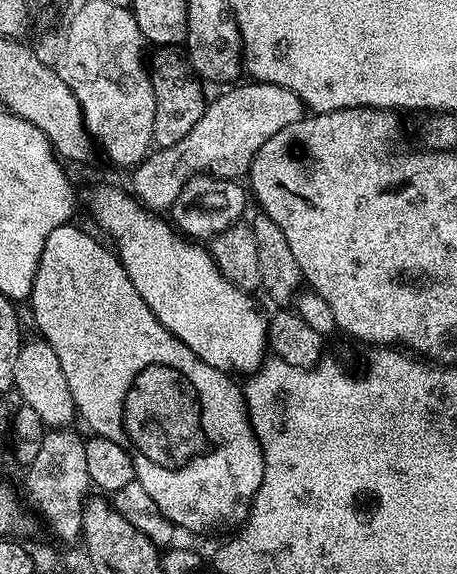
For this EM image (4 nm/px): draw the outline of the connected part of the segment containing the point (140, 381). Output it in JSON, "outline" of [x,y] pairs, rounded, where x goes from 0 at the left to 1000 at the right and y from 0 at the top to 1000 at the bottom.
{"outline":[[[164,390],[127,394],[116,397],[116,404],[107,404],[107,418],[98,418],[98,432],[90,439],[90,453],[77,476],[77,493],[63,521],[68,547],[77,552],[77,568],[94,580],[88,582],[92,594],[105,596],[116,606],[133,634],[133,648],[142,648],[142,662],[151,669],[151,683],[160,683],[171,726],[190,733],[201,758],[247,767],[247,774],[265,774],[265,780],[287,789],[295,838],[309,843],[309,850],[317,850],[317,857],[326,857],[326,864],[335,864],[344,885],[352,885],[352,892],[385,920],[394,925],[411,923],[418,930],[444,930],[468,916],[516,915],[514,918],[521,918],[538,911],[558,873],[562,850],[571,850],[575,841],[575,789],[549,744],[549,726],[540,723],[540,699],[532,695],[532,672],[514,667],[516,660],[503,650],[449,634],[403,596],[379,587],[344,557],[344,551],[335,551],[326,530],[309,523],[300,502],[291,502],[287,484],[260,458],[258,448],[236,430],[234,436],[199,409],[171,401]]]}

